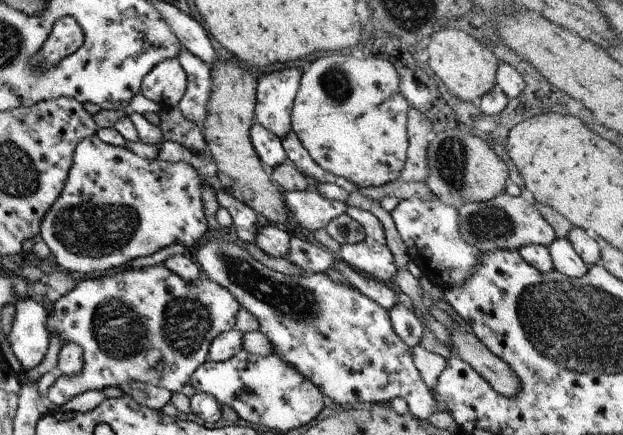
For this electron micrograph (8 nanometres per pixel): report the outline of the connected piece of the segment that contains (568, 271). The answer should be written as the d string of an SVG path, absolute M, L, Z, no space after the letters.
M556 238L547 246L552 268L565 276L580 277L588 267L565 238Z

